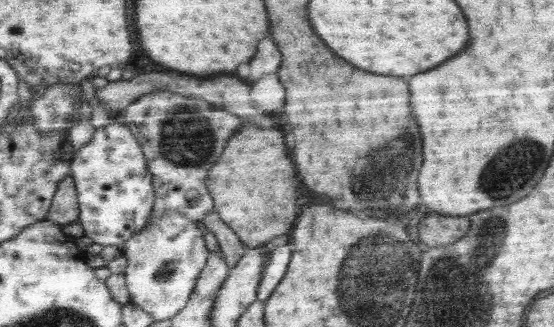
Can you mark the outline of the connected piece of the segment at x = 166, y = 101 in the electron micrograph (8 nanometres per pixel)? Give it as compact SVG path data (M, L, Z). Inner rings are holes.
M155 91L137 98L121 113L114 114L113 121L128 126L137 137L137 141L145 145L144 156L149 157L148 172L153 173L152 184L157 185L157 213L150 215L149 222L158 220L165 212L182 213L193 221L199 221L213 211L215 201L205 185L207 171L219 159L227 139L239 131L241 127L239 117L235 117L233 113L225 109L209 109L209 101L197 99L197 97L177 95L169 91Z

